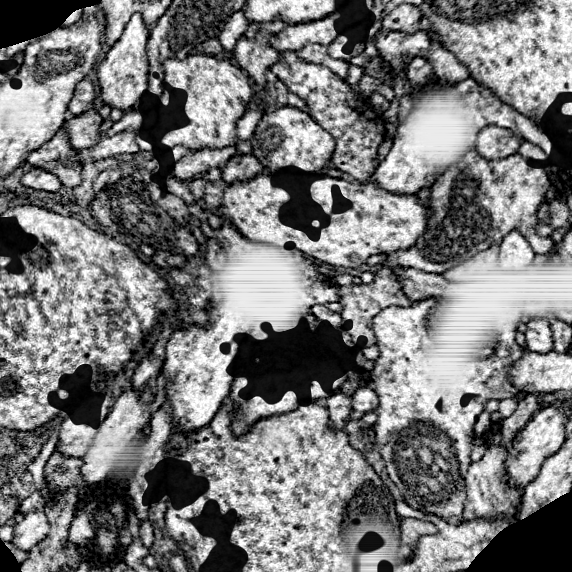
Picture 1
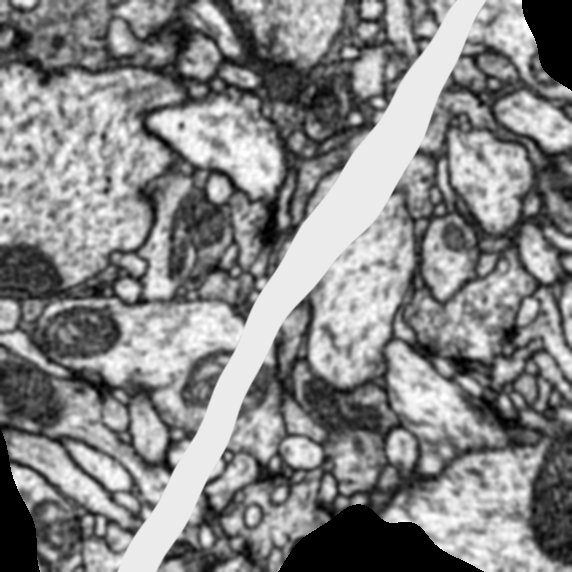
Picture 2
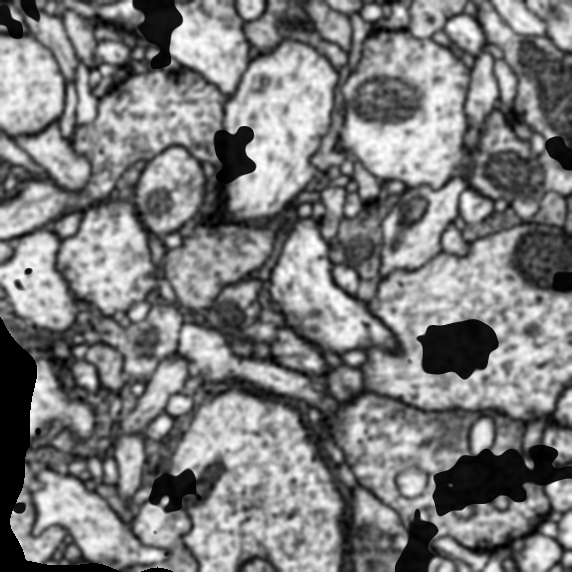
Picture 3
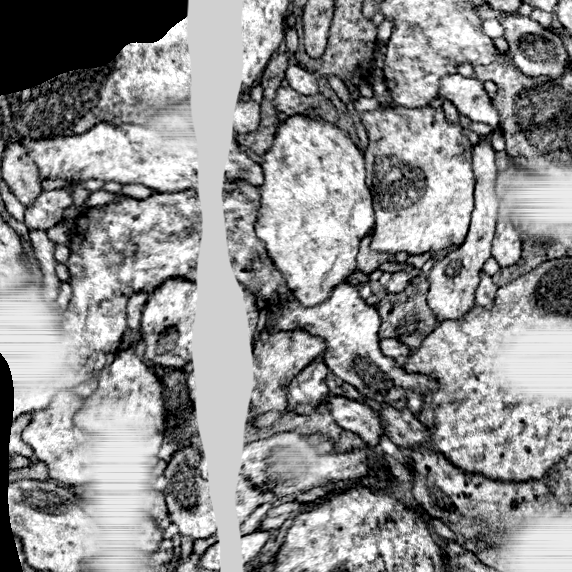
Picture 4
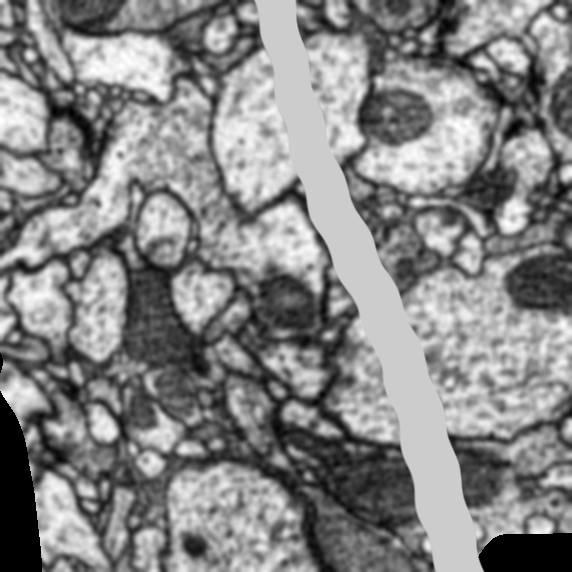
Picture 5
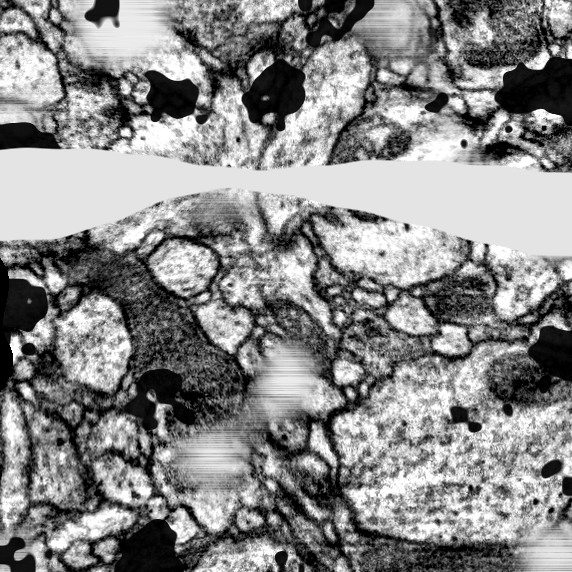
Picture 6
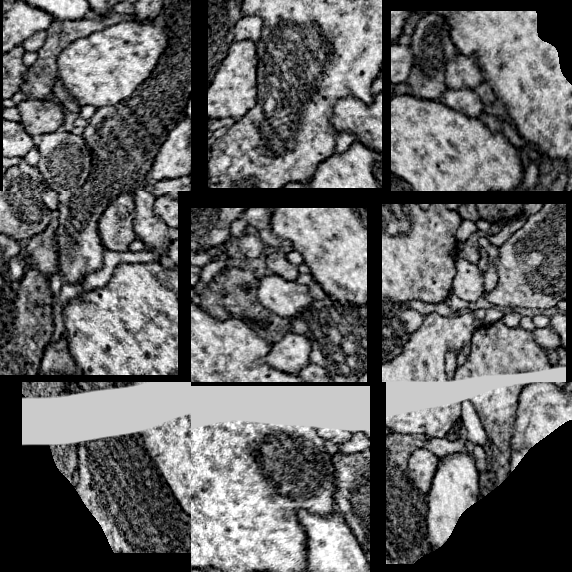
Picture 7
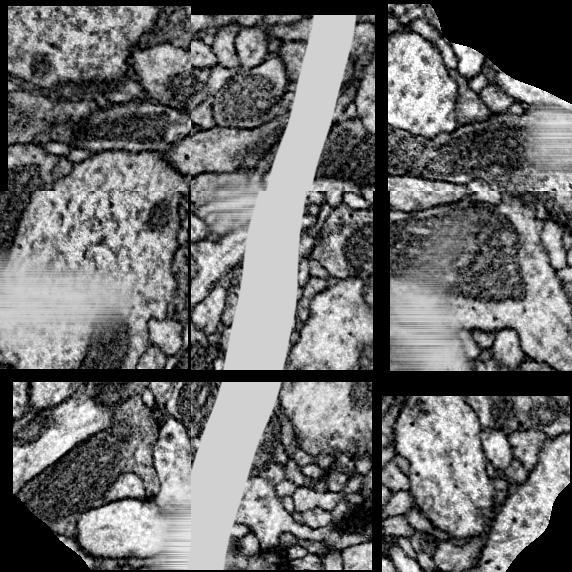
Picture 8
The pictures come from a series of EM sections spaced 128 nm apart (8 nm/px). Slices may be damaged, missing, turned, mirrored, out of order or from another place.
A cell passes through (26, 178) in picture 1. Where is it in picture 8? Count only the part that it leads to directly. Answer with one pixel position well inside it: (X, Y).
(193, 53)

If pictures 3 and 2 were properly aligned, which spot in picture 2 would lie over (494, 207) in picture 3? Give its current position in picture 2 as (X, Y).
(98, 298)

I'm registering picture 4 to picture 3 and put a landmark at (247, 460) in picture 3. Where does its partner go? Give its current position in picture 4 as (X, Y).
(374, 538)

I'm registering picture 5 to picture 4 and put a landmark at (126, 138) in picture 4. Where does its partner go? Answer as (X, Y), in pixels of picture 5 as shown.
(144, 52)

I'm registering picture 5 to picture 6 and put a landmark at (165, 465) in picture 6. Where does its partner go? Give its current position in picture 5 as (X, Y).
(139, 413)

